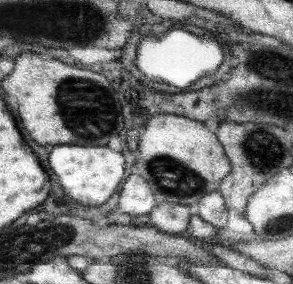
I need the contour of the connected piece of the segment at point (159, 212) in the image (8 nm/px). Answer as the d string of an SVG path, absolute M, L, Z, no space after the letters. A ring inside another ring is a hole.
M169 200L157 202L145 219L149 221L151 227L161 230L163 233L182 235L189 225L189 217L194 212L194 208Z

